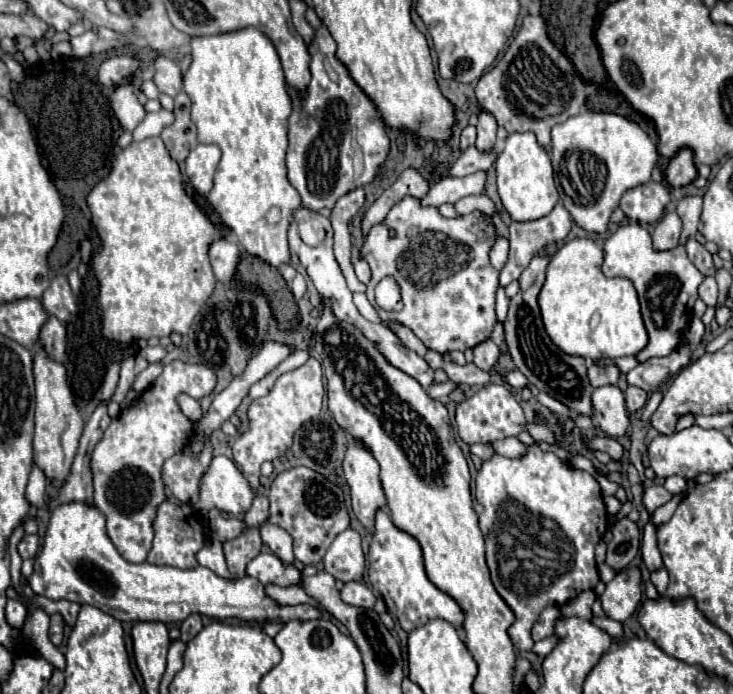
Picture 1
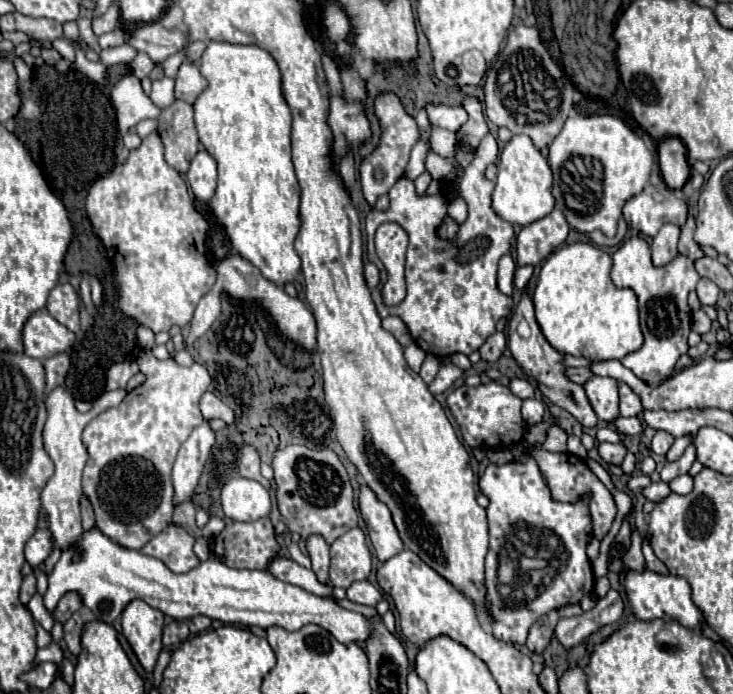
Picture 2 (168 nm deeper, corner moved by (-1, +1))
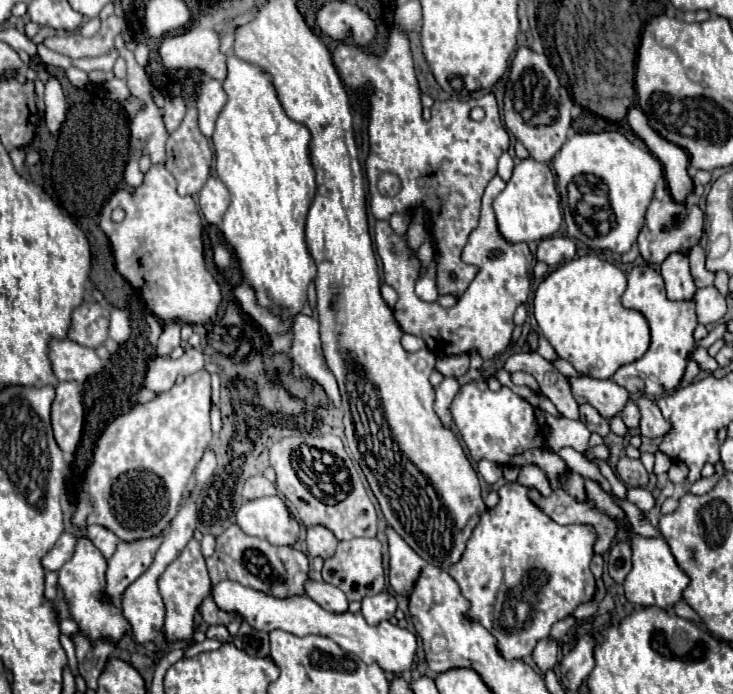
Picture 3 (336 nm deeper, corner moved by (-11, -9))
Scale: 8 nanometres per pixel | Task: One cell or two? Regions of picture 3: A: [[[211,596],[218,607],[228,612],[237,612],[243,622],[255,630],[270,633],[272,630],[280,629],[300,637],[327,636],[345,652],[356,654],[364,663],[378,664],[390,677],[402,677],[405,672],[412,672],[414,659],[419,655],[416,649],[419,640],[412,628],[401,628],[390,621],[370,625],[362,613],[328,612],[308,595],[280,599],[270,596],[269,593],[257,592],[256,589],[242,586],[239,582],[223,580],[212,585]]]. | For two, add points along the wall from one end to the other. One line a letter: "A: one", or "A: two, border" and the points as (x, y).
A: one

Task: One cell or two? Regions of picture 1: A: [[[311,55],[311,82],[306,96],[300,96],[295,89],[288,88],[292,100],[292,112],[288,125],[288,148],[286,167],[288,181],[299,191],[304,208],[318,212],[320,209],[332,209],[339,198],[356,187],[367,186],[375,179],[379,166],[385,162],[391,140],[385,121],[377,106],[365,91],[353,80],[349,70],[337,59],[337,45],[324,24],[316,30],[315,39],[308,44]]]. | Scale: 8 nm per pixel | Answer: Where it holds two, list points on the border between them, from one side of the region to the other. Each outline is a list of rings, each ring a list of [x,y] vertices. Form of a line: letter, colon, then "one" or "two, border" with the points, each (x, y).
A: one

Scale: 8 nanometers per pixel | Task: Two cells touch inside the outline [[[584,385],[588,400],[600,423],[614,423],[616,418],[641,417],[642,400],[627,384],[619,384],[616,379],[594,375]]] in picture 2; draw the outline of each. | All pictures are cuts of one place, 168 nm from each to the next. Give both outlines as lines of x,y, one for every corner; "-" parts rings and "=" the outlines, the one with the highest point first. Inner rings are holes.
594,375
583,385
600,423
614,423
620,416
619,383
616,379
=
619,384
619,413
622,417
641,417
643,415
642,400
627,384

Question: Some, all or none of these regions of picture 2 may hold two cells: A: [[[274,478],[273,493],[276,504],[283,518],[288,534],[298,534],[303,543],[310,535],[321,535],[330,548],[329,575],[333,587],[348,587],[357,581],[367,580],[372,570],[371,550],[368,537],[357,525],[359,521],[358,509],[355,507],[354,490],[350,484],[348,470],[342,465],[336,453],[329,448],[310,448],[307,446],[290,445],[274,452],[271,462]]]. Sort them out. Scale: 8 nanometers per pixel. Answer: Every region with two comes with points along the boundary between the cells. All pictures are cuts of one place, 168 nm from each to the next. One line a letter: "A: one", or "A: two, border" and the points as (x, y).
A: two, border (357, 526), (346, 530), (329, 545)

